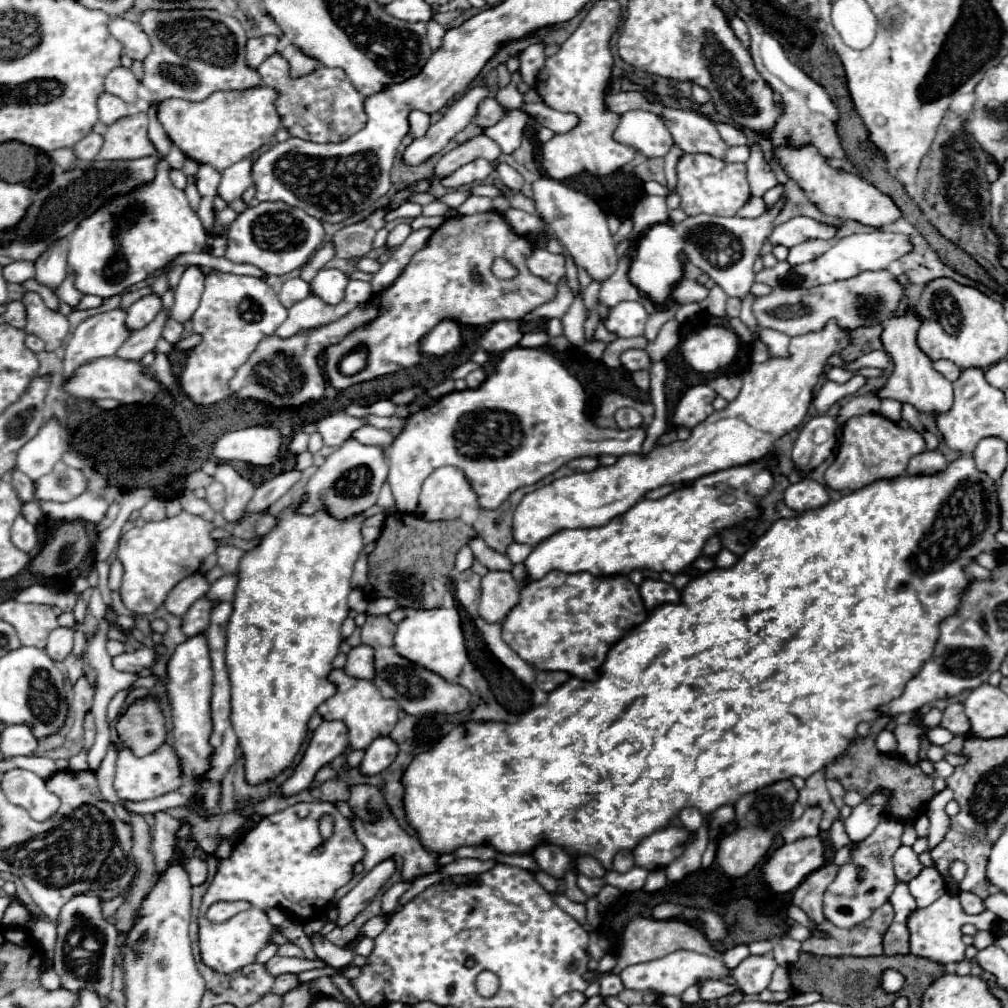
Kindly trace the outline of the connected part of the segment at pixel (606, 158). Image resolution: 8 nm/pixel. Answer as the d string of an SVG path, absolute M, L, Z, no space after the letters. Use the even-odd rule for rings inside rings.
M597 1L581 21L577 31L559 47L555 55L545 61L545 67L537 77L535 89L545 105L563 113L575 113L581 119L581 123L573 131L555 135L541 147L543 169L551 179L563 181L583 171L591 175L611 175L635 157L635 149L613 139L613 131L619 125L619 115L609 113L603 107L603 95L613 69L609 39L617 29L619 17L621 7L617 1Z

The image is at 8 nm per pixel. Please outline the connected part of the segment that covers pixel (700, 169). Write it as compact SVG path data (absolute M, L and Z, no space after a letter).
M685 155L677 165L677 175L677 193L681 195L681 209L687 215L707 213L733 217L751 199L745 165L723 165L721 159L715 159L711 155Z

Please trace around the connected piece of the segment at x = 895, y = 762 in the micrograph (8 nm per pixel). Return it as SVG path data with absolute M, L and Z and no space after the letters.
M879 717L871 723L871 731L865 737L857 737L849 749L837 757L833 763L827 765L827 779L837 779L847 791L857 791L863 797L873 793L879 787L889 787L893 789L893 797L889 803L889 815L899 817L901 821L913 821L925 807L925 803L933 797L933 781L927 773L921 771L919 765L909 765L903 757L899 755L887 755L877 751L875 747L875 737L877 733L887 727L889 719Z

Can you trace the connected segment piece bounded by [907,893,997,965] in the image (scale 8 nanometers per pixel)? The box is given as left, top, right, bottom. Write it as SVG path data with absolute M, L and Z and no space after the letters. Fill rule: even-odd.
M945 893L941 899L937 899L933 905L925 907L925 909L917 909L911 917L909 917L909 931L911 931L911 953L931 959L935 963L947 965L947 963L959 963L965 959L965 945L961 941L961 927L965 923L972 923L978 930L990 931L993 924L997 921L997 917L992 912L985 910L978 915L967 915L961 909L961 903L957 899L957 895L953 893Z

